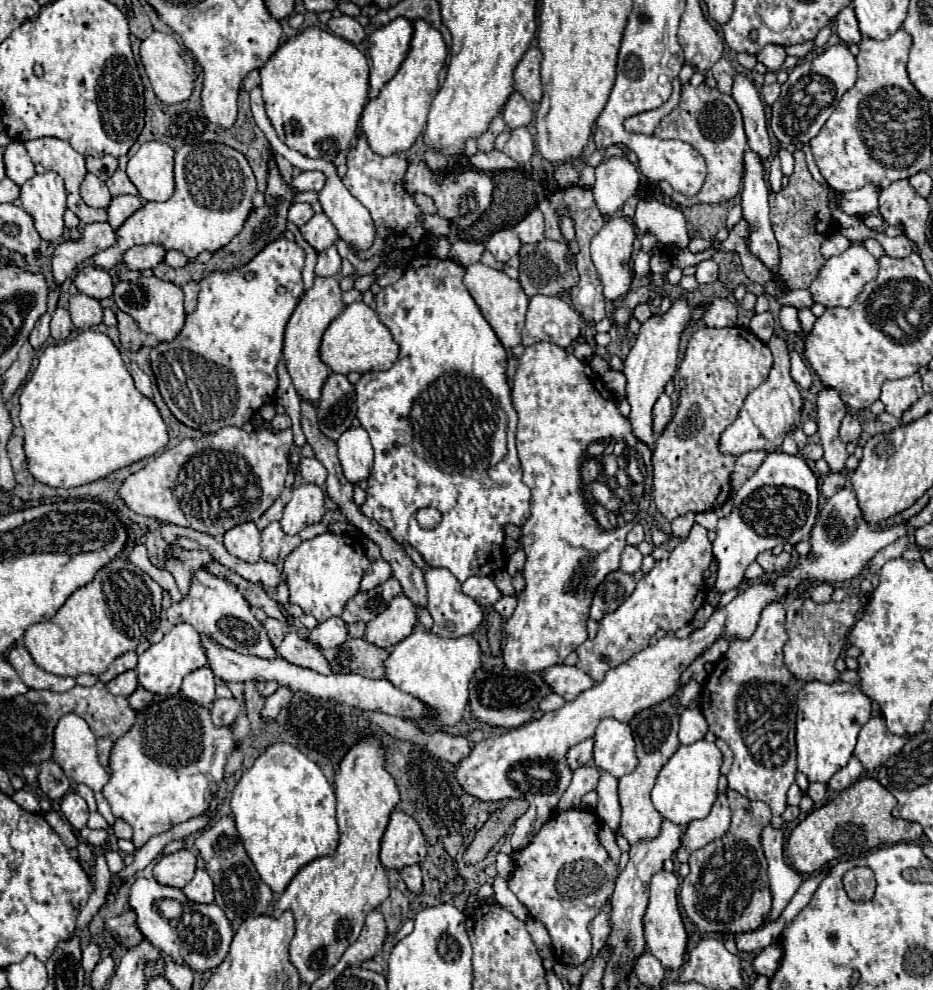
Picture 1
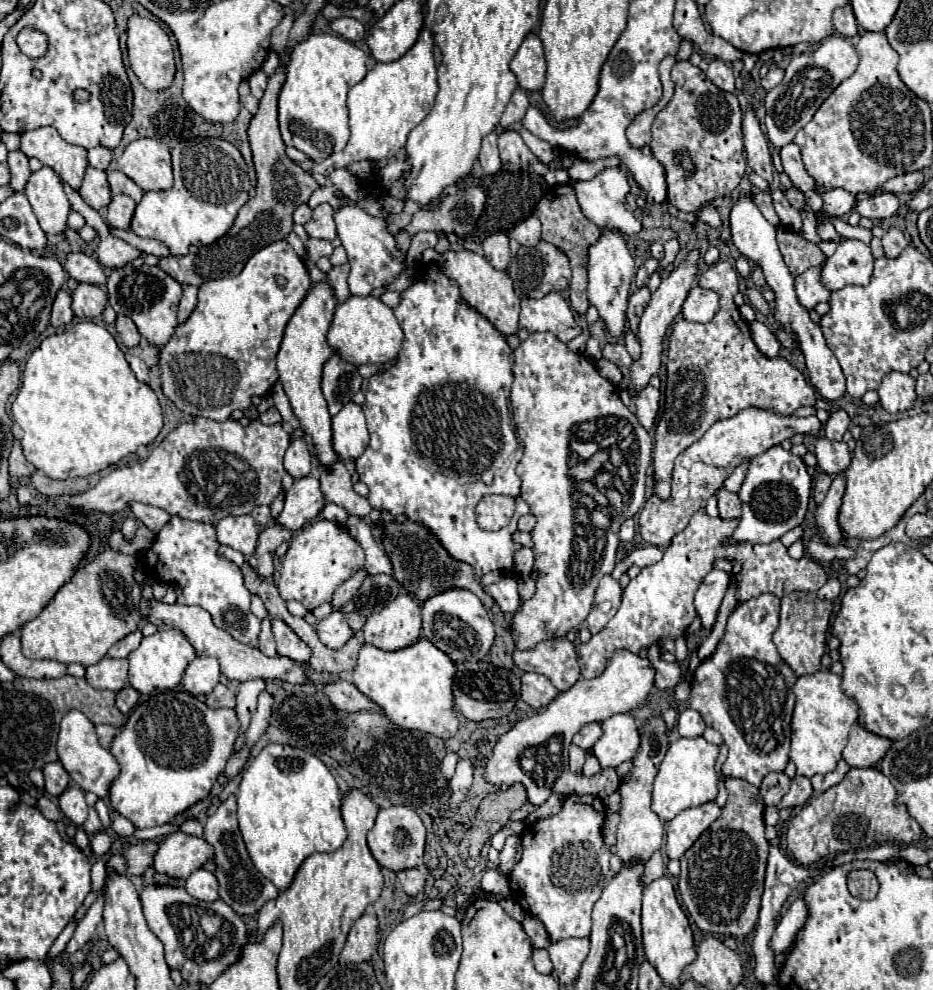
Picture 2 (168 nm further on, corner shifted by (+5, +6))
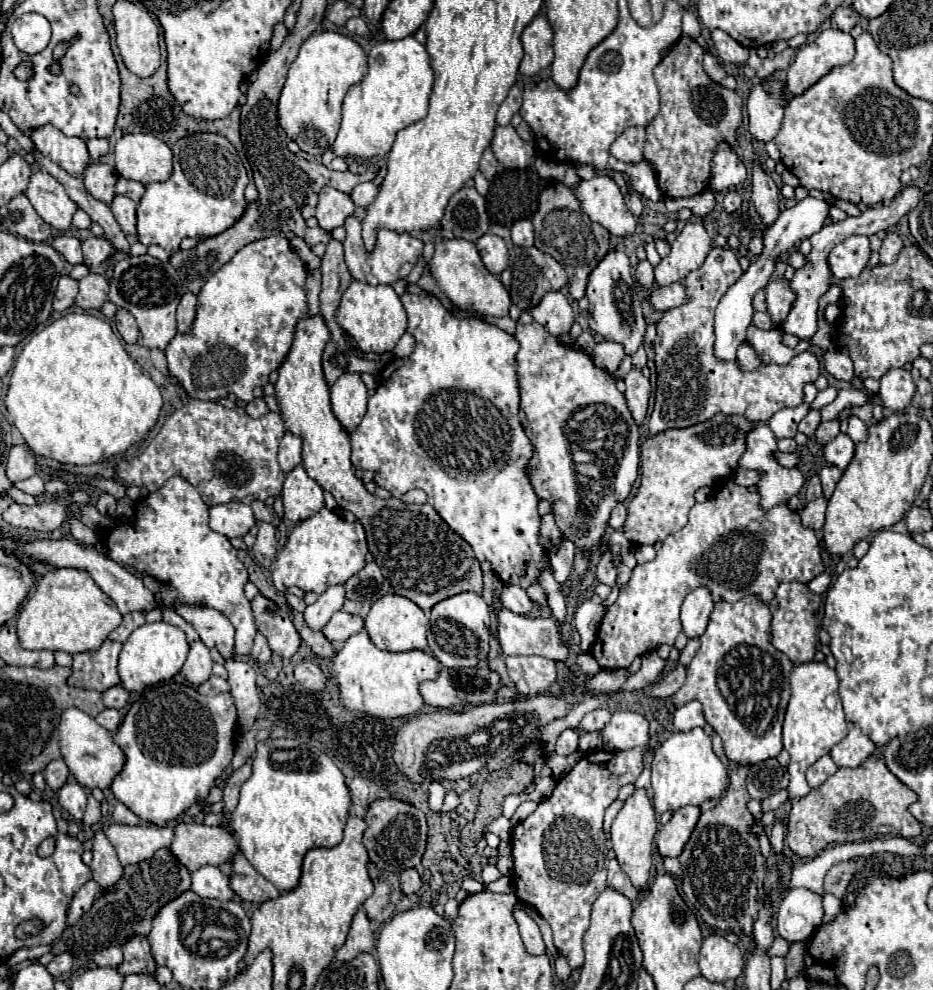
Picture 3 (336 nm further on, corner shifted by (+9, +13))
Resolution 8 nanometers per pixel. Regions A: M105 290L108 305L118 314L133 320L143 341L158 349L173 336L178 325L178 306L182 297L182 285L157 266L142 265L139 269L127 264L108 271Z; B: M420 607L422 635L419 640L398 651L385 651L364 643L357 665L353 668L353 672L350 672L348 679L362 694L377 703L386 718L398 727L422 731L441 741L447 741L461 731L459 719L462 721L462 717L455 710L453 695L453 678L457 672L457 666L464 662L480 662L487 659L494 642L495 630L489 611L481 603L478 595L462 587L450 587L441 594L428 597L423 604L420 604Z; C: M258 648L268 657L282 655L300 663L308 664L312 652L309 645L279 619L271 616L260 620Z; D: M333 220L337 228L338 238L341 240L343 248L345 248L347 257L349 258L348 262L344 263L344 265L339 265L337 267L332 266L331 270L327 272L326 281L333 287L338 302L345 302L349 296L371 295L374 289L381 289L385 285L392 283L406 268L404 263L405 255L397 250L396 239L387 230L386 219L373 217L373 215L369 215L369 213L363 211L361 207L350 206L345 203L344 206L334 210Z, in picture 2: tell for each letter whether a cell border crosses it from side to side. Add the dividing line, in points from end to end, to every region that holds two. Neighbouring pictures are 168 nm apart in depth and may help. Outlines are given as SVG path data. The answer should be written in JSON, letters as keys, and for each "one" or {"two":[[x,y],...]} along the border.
{"A":"one","B":{"two":[[422,633],[439,648],[457,664]]},"C":{"two":[[272,619],[271,630],[278,654]]},"D":{"two":[[348,261],[347,288],[350,295]]}}

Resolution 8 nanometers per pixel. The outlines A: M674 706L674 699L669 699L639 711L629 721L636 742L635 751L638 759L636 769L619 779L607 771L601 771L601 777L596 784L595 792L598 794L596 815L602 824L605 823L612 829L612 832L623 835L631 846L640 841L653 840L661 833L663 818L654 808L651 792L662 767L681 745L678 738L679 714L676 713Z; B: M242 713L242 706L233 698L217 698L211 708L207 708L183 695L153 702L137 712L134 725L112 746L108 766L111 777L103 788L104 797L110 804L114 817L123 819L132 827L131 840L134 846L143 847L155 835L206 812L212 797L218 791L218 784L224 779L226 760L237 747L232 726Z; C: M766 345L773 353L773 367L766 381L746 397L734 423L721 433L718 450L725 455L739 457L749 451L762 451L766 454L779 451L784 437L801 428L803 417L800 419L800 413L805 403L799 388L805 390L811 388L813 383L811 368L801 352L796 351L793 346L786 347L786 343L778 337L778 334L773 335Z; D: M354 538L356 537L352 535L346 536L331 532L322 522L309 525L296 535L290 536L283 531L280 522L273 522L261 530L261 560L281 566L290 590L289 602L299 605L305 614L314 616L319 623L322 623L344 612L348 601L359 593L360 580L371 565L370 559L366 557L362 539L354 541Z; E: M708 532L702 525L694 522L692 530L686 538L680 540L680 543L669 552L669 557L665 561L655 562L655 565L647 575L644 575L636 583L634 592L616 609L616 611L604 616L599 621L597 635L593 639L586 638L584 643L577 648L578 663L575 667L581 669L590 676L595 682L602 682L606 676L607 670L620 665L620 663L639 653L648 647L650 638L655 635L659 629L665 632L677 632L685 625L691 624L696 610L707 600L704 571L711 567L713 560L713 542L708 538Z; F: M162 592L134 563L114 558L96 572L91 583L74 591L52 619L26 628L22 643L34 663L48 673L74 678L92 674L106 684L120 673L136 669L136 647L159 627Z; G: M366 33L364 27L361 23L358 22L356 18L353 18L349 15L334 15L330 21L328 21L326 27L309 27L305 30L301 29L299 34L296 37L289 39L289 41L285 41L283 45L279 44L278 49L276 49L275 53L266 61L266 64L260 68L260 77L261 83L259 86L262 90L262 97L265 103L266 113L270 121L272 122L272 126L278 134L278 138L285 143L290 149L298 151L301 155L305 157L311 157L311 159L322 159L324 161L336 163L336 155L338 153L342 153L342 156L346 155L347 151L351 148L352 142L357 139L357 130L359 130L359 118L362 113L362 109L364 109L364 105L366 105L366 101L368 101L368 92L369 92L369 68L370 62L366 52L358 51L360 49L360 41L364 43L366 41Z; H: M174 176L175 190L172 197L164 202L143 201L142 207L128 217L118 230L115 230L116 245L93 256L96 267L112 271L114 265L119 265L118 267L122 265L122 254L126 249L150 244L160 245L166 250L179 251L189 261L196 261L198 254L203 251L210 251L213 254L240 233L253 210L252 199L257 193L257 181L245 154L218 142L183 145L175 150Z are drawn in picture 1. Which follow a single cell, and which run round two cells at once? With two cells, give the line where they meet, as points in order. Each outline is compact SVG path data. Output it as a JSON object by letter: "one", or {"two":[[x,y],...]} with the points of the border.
{"A":{"two":[[618,779],[616,788],[620,806],[618,832]]},"B":{"two":[[209,708],[211,720],[216,726],[224,725],[231,728]]},"C":{"two":[[790,347],[788,350],[789,373],[799,387]]},"D":{"two":[[327,530],[304,540],[281,565]]},"E":"one","F":{"two":[[134,650],[128,650],[120,654],[100,676]]},"G":{"two":[[325,28],[341,36],[357,46]]},"H":"one"}

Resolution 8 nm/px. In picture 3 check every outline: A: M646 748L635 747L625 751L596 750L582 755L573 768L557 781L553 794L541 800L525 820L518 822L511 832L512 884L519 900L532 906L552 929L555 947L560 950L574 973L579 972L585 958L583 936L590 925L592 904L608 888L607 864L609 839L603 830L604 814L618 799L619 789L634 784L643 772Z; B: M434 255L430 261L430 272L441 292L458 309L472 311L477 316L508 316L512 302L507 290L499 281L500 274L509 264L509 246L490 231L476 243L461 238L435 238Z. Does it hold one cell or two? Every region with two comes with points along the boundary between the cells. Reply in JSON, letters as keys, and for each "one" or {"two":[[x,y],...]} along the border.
{"A":"one","B":{"two":[[476,243],[475,246],[482,264],[488,271],[498,276]]}}

